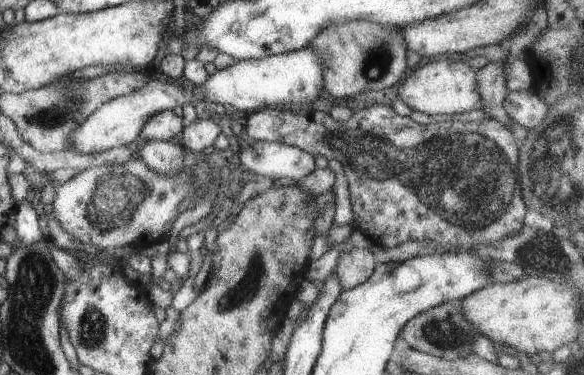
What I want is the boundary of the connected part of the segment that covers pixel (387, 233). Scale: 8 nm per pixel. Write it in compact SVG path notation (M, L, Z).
M372 105L370 108L354 111L352 116L345 122L336 122L330 116L323 112L316 112L306 108L286 108L285 110L276 110L276 107L265 107L258 111L245 115L245 125L237 128L241 136L249 142L252 141L279 141L286 145L297 147L307 151L310 155L319 154L326 157L327 160L336 160L342 165L346 181L348 181L348 193L352 206L355 230L364 231L372 244L376 246L391 248L398 244L414 241L426 240L434 243L439 248L447 243L453 246L460 245L462 248L468 248L474 243L492 243L493 241L505 238L506 236L518 233L523 226L523 217L527 211L521 196L521 186L519 185L519 171L517 168L519 162L519 148L512 138L508 128L504 127L493 117L483 120L480 123L464 123L459 121L446 121L436 124L420 125L413 122L408 117L398 116L394 110L388 106Z

